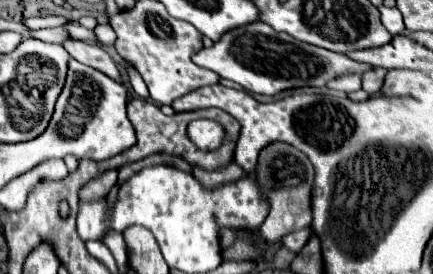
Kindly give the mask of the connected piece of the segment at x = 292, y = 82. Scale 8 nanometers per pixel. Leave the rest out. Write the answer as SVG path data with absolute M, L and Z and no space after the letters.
M254 22L248 26L234 28L226 32L212 48L202 48L198 54L192 56L198 66L212 68L222 78L228 78L250 92L260 94L278 94L290 88L304 88L304 86L326 86L330 80L344 76L344 74L364 74L372 70L370 64L352 60L340 52L332 52L320 46L306 44L302 40L292 38L286 32L274 32L264 22Z

